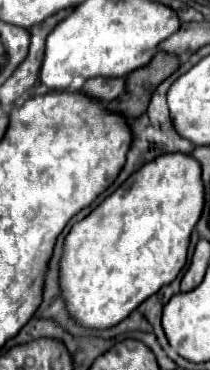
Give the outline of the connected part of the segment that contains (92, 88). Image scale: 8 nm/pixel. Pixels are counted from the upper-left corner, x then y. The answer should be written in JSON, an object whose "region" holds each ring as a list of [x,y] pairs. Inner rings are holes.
{"region":[[[93,77],[93,81],[85,81],[83,89],[97,101],[109,103],[125,91],[125,77]]]}

